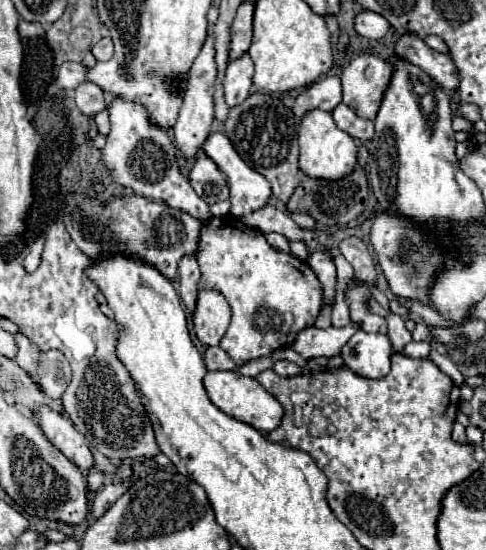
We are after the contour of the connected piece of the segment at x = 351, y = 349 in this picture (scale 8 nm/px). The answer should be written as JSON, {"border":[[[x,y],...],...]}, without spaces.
{"border":[[[357,331],[341,351],[343,363],[359,377],[381,379],[391,371],[391,357],[395,349],[389,335]]]}

